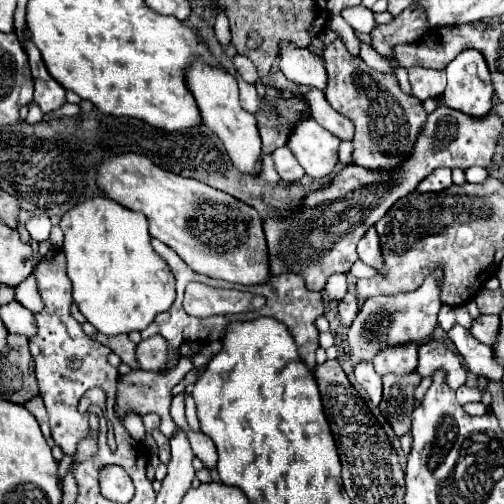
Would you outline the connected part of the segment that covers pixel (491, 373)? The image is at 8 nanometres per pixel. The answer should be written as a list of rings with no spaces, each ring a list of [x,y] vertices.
[[[454,324],[454,328],[448,330],[448,338],[456,346],[456,350],[462,354],[466,366],[470,372],[480,374],[484,372],[494,382],[502,380],[502,368],[492,368],[492,348],[486,344],[480,344],[464,326]]]

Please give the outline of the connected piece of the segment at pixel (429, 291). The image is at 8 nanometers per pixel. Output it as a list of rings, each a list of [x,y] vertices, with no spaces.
[[[440,270],[432,272],[432,276],[428,276],[428,280],[418,290],[400,292],[396,296],[366,298],[348,330],[348,346],[350,346],[348,354],[350,354],[352,366],[356,368],[360,360],[372,360],[376,352],[380,352],[382,348],[396,348],[402,344],[420,346],[428,338],[432,338],[436,328],[436,316],[442,306],[438,296],[438,284],[440,284]]]

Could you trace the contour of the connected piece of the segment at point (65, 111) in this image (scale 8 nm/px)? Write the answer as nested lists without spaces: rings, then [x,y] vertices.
[[[65,103],[59,110],[51,112],[49,114],[44,114],[42,120],[50,120],[50,118],[61,118],[62,116],[78,116],[81,113],[81,107],[78,104]]]

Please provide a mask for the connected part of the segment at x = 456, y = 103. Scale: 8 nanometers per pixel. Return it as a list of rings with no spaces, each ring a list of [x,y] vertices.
[[[462,50],[448,66],[444,102],[470,116],[484,116],[492,108],[492,80],[486,58],[478,50]]]

